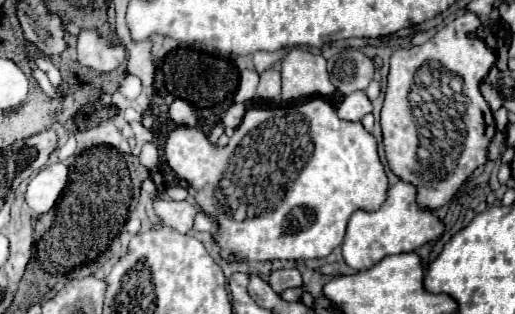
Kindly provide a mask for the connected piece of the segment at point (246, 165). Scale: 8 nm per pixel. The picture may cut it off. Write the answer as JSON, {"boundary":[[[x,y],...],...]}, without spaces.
{"boundary":[[[318,97],[304,101],[304,103],[298,103],[298,105],[286,105],[286,107],[274,107],[274,109],[262,109],[262,107],[248,109],[240,127],[234,131],[234,135],[230,137],[226,147],[212,145],[208,135],[204,133],[204,129],[198,125],[196,127],[178,125],[168,133],[164,157],[170,165],[170,169],[180,179],[190,183],[190,187],[194,189],[194,199],[196,199],[198,207],[210,219],[216,219],[218,227],[212,233],[212,239],[216,241],[216,245],[220,249],[220,257],[228,263],[258,263],[258,261],[276,261],[276,259],[278,261],[298,261],[298,259],[326,257],[332,253],[334,247],[338,247],[342,243],[342,237],[346,233],[346,223],[348,223],[350,215],[354,213],[354,209],[378,209],[378,205],[382,205],[382,201],[386,199],[386,191],[388,191],[388,177],[386,177],[384,167],[378,159],[378,145],[376,145],[376,139],[372,137],[372,133],[368,133],[362,127],[362,123],[338,119],[332,105],[328,105],[324,99],[318,99]]]}

